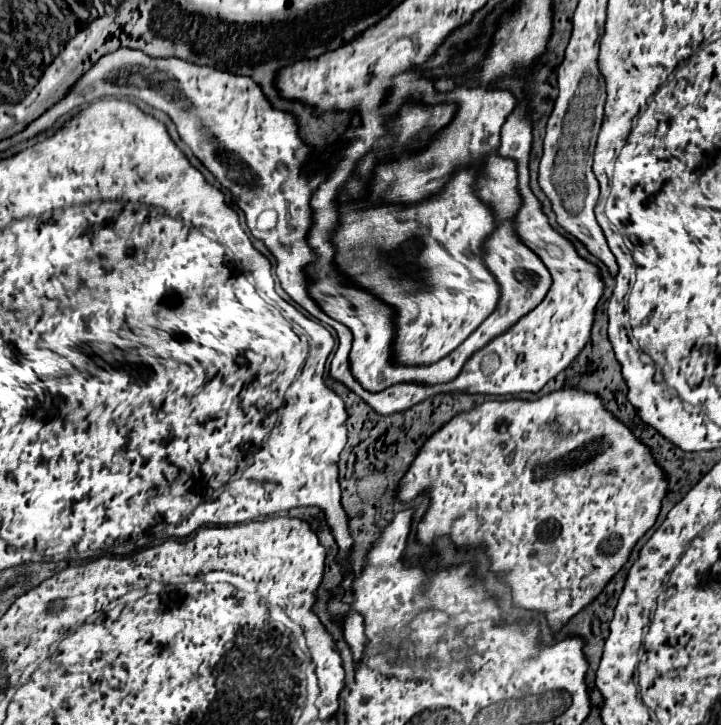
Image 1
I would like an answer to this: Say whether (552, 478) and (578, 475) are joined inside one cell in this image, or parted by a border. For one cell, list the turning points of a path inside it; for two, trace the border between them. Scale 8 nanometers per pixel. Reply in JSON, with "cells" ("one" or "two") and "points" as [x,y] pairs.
{"cells":"one","points":[[564,471]]}

